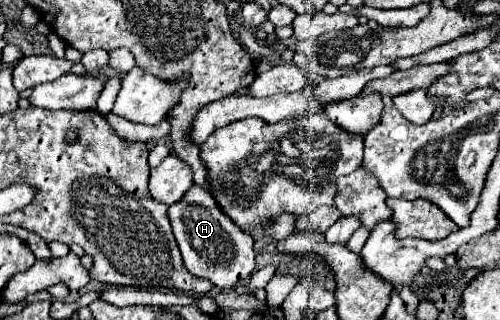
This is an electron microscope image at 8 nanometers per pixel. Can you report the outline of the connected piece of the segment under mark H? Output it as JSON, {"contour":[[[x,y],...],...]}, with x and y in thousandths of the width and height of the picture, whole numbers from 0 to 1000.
{"contour":[[[384,581],[384,594],[376,594],[376,606],[360,631],[352,631],[352,644],[340,644],[340,694],[368,806],[368,831],[380,856],[420,875],[440,906],[468,900],[472,888],[504,863],[512,831],[512,788],[504,775],[508,744],[476,719],[476,706],[452,669],[444,669],[440,644],[424,631],[416,594]]]}

